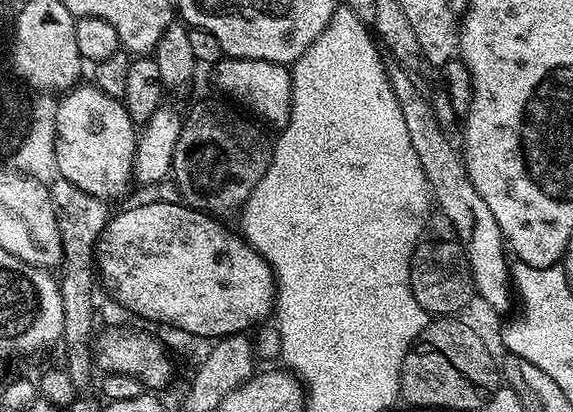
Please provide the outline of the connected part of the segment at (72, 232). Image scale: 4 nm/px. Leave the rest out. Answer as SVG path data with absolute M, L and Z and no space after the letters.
M59 177L54 179L48 188L62 243L62 259L58 269L65 317L60 340L62 349L64 353L89 349L92 347L93 333L95 332L94 319L107 297L95 273L96 242L104 231L112 211L108 209L109 204L105 200L78 189L76 185L65 179Z

